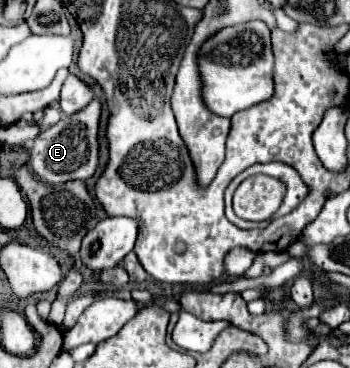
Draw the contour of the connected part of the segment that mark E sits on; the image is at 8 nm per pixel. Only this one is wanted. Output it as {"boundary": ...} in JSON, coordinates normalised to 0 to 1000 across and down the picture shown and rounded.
{"boundary":[[[266,266],[237,299],[174,321],[157,342],[123,353],[89,402],[89,457],[94,467],[140,495],[169,500],[191,489],[254,489],[283,451],[283,326],[289,326],[289,272]]]}

